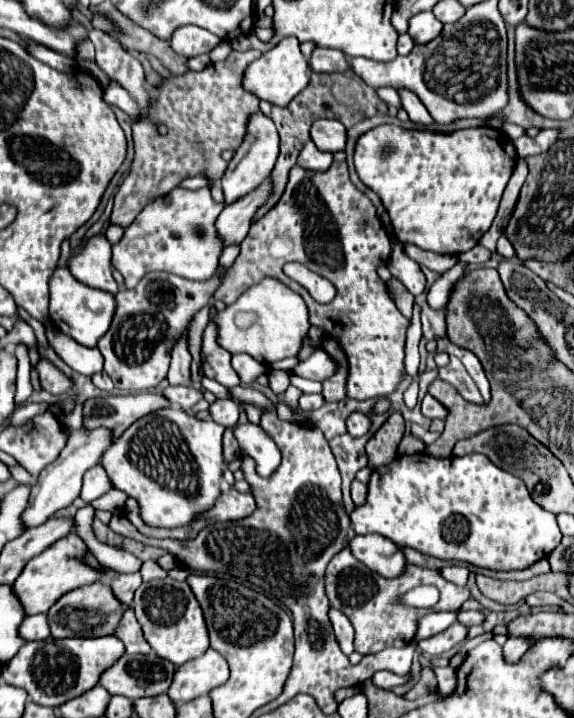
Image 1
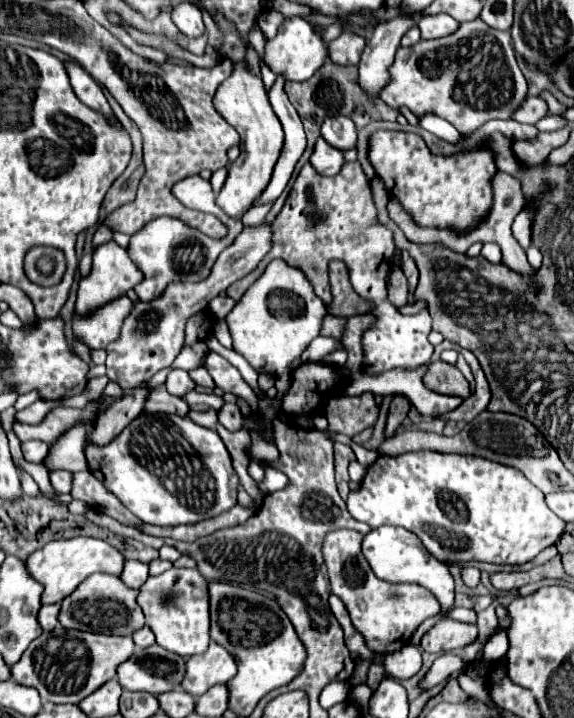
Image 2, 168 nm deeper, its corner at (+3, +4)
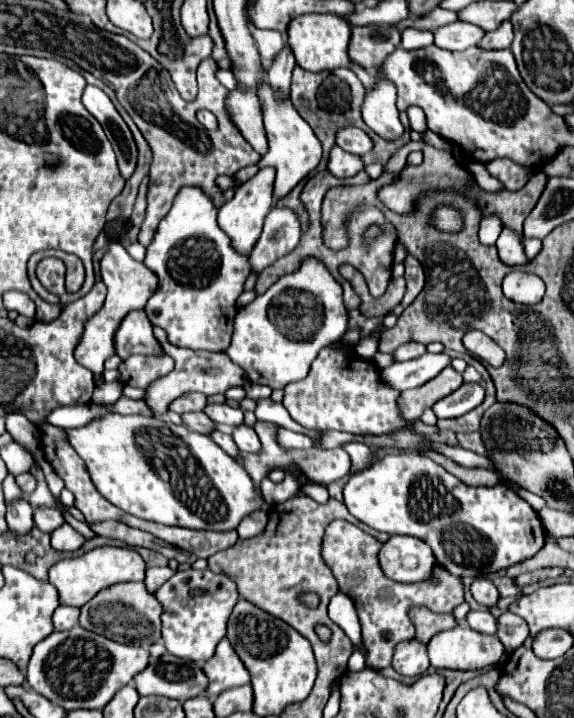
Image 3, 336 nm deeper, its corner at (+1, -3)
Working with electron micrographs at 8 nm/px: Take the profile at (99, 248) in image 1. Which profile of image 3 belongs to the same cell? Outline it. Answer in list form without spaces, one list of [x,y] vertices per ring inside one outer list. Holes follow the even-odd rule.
[[[110,243],[106,255],[100,261],[100,275],[104,285],[108,287],[108,295],[104,305],[86,321],[82,337],[74,349],[74,357],[76,361],[90,369],[96,377],[102,375],[104,371],[104,361],[114,355],[114,333],[120,325],[120,321],[124,319],[126,313],[130,313],[132,309],[144,309],[146,301],[150,299],[150,295],[156,291],[158,287],[158,277],[140,261],[134,261],[120,243]]]

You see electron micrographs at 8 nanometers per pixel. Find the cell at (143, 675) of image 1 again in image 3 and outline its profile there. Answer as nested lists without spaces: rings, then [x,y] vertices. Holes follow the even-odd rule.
[[[164,653],[134,677],[134,687],[140,695],[162,695],[186,701],[204,693],[206,679],[194,661]]]

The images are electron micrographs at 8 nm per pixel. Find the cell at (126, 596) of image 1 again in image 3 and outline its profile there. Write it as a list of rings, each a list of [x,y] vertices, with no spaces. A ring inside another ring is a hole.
[[[152,567],[152,569],[146,569],[146,577],[144,577],[144,585],[150,593],[154,593],[154,589],[158,585],[162,585],[164,581],[168,581],[172,575],[172,569],[170,567]]]

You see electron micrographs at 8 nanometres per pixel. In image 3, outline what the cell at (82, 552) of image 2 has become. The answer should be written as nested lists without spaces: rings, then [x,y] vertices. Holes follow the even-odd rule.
[[[96,547],[82,555],[66,557],[54,563],[48,571],[48,581],[58,589],[60,605],[82,607],[84,603],[88,603],[88,599],[92,599],[92,595],[96,595],[100,589],[108,585],[124,583],[124,581],[142,581],[144,571],[146,565],[136,551],[120,549],[120,547]]]

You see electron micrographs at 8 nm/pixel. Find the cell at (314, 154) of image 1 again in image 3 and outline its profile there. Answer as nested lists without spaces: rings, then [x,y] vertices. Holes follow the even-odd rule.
[[[338,145],[332,147],[330,151],[330,157],[328,157],[328,171],[332,175],[336,175],[338,179],[346,179],[346,177],[352,177],[356,173],[360,173],[364,167],[362,159],[358,155],[352,155],[352,153],[346,153],[344,149],[340,149]]]

